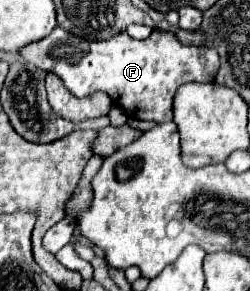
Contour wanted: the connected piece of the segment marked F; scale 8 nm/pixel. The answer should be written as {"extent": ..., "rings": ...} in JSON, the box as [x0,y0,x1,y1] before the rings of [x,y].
{"extent":[20,26,218,122],"rings":[[[56,26],[44,40],[32,42],[20,52],[26,62],[54,72],[76,96],[86,98],[94,92],[106,92],[128,118],[168,122],[172,120],[174,92],[186,82],[214,82],[218,72],[218,54],[210,46],[184,46],[172,32],[152,32],[146,40],[134,40],[120,32],[104,42],[76,38]]]}

